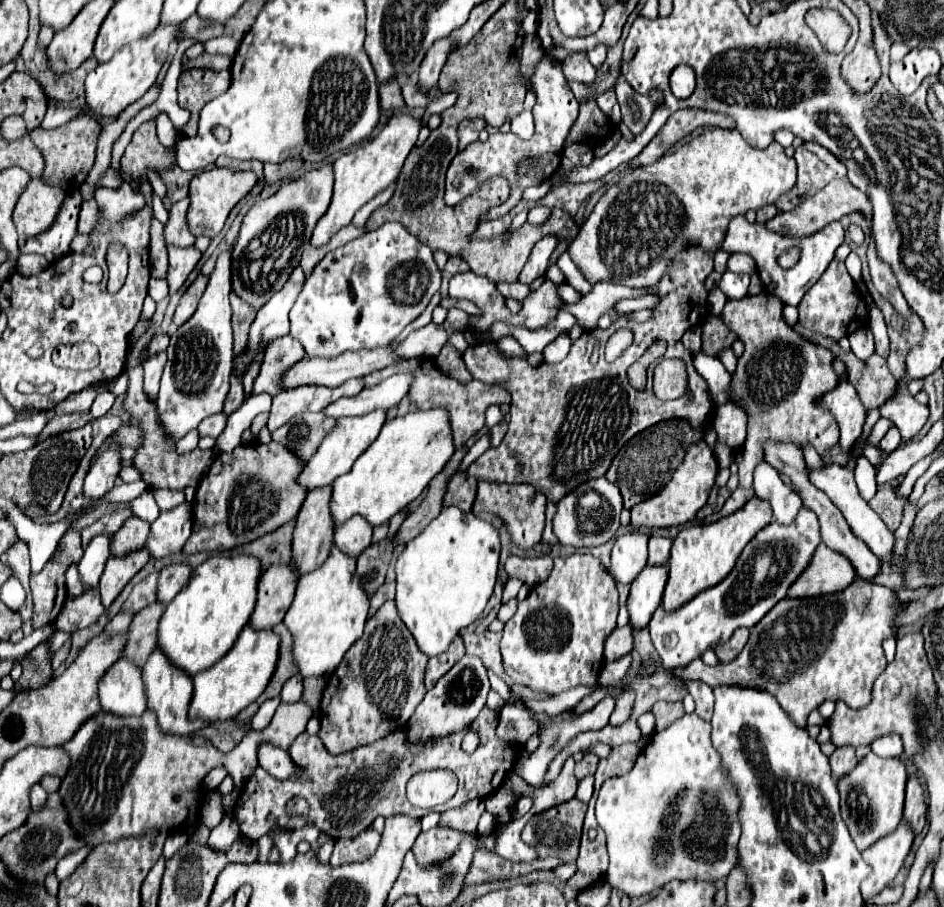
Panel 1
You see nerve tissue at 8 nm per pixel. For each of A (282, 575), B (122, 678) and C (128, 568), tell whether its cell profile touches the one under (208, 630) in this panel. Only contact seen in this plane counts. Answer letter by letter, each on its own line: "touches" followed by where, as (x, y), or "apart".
A: touches (255, 598)
B: apart
C: apart

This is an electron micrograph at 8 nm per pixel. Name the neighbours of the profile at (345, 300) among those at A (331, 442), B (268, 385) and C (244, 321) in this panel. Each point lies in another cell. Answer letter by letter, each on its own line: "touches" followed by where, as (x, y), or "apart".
A: apart
B: touches (299, 343)
C: apart

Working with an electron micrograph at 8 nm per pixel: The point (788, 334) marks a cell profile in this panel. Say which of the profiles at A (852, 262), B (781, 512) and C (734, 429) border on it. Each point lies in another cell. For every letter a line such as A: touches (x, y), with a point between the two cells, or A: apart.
A: apart
B: touches (753, 473)
C: touches (747, 421)

